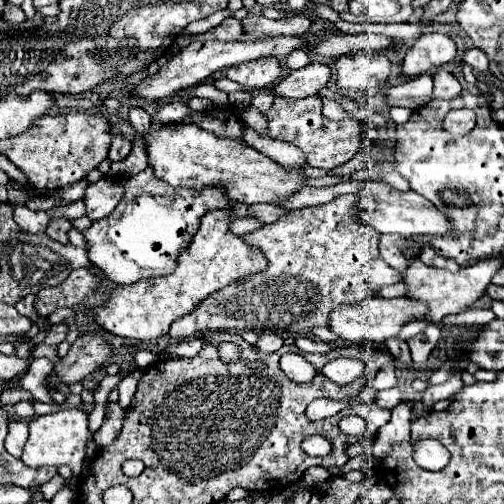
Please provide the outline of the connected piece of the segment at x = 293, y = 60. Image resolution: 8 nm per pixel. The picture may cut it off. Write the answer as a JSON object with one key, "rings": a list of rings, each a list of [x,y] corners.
{"rings":[[[297,50],[297,52],[293,52],[293,54],[287,58],[285,66],[287,66],[289,70],[296,70],[301,66],[306,66],[307,62],[309,62],[309,58],[305,56],[305,52],[303,52],[303,50]]]}

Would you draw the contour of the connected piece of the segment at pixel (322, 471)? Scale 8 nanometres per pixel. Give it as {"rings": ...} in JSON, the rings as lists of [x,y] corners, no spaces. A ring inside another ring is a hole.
{"rings":[[[313,466],[313,468],[309,468],[309,470],[305,472],[303,482],[305,482],[307,486],[315,486],[315,484],[319,484],[321,480],[327,480],[329,476],[331,476],[331,474],[329,474],[327,468],[323,468],[323,466]]]}

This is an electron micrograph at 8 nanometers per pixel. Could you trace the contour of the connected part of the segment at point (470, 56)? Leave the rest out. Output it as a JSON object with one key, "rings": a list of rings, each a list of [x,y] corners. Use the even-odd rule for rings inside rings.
{"rings":[[[478,48],[467,50],[463,58],[463,63],[480,72],[485,72],[489,65],[487,55],[484,52],[479,52]]]}

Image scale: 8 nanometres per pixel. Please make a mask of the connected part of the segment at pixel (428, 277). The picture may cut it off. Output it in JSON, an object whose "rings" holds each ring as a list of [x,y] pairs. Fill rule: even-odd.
{"rings":[[[491,258],[491,260],[481,260],[473,266],[465,266],[459,272],[449,272],[443,268],[425,266],[421,260],[415,260],[415,264],[411,264],[409,270],[401,272],[401,280],[405,280],[405,284],[409,284],[407,296],[411,300],[421,300],[423,304],[429,304],[429,312],[425,312],[425,316],[421,316],[421,320],[441,322],[443,316],[459,314],[467,306],[471,306],[475,300],[479,300],[485,294],[487,286],[491,284],[491,276],[501,268],[501,264],[503,264],[503,258]]]}

